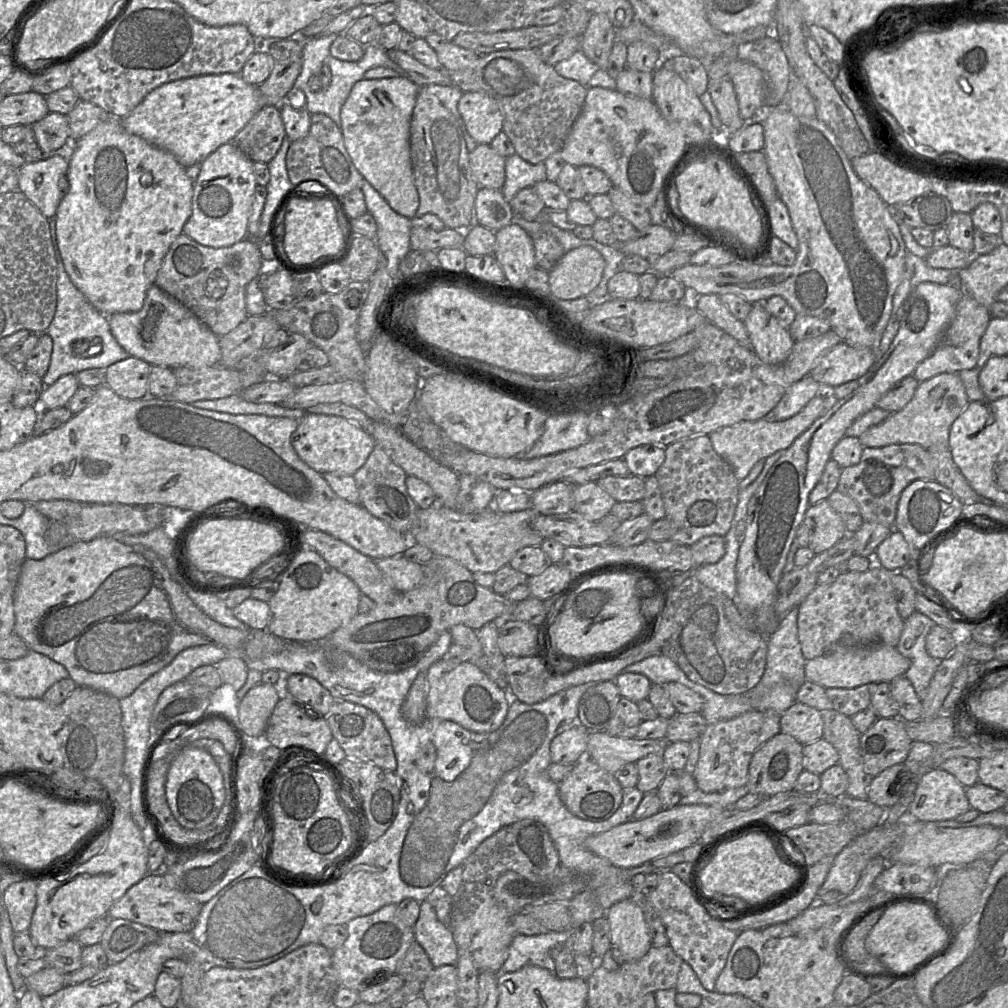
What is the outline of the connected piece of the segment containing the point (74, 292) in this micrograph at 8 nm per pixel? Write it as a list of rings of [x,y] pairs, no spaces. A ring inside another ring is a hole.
[[[56,215],[49,219],[51,227],[51,240],[57,261],[57,307],[52,322],[46,332],[53,340],[53,350],[49,368],[42,378],[44,387],[54,384],[60,377],[67,374],[77,374],[80,371],[99,368],[106,369],[110,365],[128,358],[130,355],[119,345],[111,333],[108,316],[97,311],[85,298],[85,296],[75,287],[67,274],[62,256],[58,247],[56,235]],[[75,345],[86,345],[84,351],[95,354],[78,355],[83,351],[77,351]]]

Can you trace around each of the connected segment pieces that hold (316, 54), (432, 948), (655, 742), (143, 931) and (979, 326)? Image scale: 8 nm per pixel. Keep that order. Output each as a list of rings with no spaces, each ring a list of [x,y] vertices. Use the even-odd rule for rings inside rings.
[[[319,35],[305,40],[301,72],[293,87],[302,90],[306,99],[310,92],[308,81],[311,76],[319,75],[324,63],[330,57],[330,46],[338,35]]]
[[[426,900],[420,903],[420,914],[413,927],[415,941],[425,950],[434,968],[456,966],[458,947],[449,924],[441,923],[433,906]]]
[[[605,731],[590,732],[586,757],[615,775],[622,766],[628,763],[636,763],[653,753],[663,754],[668,743],[665,738],[620,738],[611,736]]]
[[[121,918],[109,919],[102,935],[102,945],[109,964],[123,961],[130,954],[154,943],[161,932],[137,922]]]
[[[964,294],[955,308],[955,315],[934,351],[915,369],[913,376],[919,381],[926,381],[942,373],[958,373],[961,370],[976,368],[980,340],[991,320],[989,309],[981,305],[970,295]]]

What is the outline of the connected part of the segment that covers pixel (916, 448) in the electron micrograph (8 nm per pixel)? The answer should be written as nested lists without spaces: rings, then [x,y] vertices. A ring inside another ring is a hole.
[[[918,444],[864,447],[858,464],[842,468],[837,490],[851,497],[866,522],[894,527],[902,491],[914,480],[935,480],[936,459]]]

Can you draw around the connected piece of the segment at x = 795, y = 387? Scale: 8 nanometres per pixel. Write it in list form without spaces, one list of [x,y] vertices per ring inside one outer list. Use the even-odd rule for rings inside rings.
[[[807,375],[791,385],[779,403],[764,418],[782,421],[799,413],[820,390],[820,383]]]

